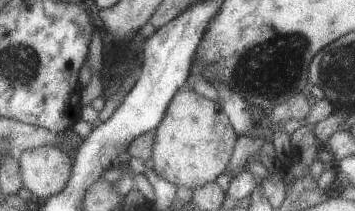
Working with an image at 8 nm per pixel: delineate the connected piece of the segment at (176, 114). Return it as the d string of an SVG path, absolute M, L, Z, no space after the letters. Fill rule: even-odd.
M188 87L174 94L164 117L154 131L152 169L175 186L184 186L188 189L214 182L218 175L226 173L238 136L219 103L194 93Z

